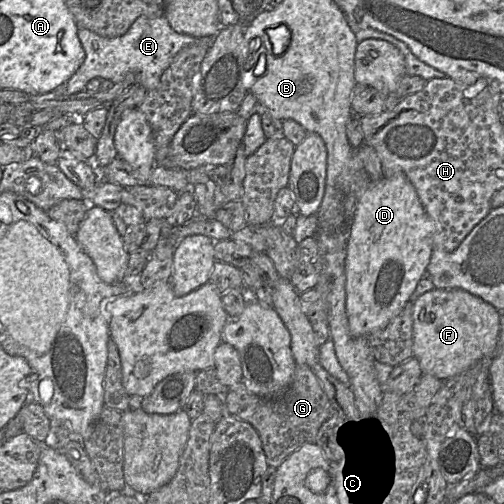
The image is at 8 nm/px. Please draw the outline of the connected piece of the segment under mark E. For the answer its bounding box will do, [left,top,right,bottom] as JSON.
[63,16,213,96]

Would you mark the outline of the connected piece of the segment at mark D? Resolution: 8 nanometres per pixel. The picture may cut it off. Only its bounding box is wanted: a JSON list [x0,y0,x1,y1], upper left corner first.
[346,173,433,337]

